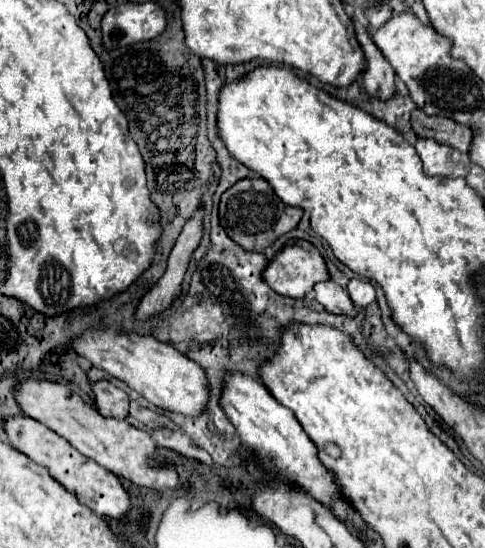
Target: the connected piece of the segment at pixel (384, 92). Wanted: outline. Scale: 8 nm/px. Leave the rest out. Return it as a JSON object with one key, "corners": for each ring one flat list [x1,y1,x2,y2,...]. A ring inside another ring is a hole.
{"corners":[[353,17,353,25,355,25,357,41,365,53,365,69,361,73,361,81,363,81,365,89,379,99,393,97,393,93,395,93,393,67,389,65,389,61,385,61,383,53,377,49,377,45,369,37,369,31,355,17]]}

